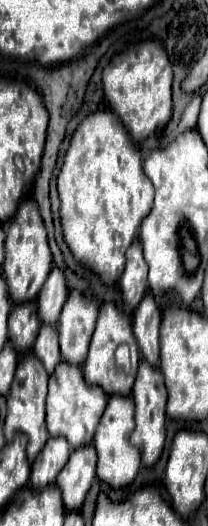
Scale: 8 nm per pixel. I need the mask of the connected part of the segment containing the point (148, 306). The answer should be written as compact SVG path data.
M146 293L140 305L134 309L132 327L142 357L154 367L158 367L158 357L160 357L160 321L162 315L160 307L156 305L156 299L152 293Z

